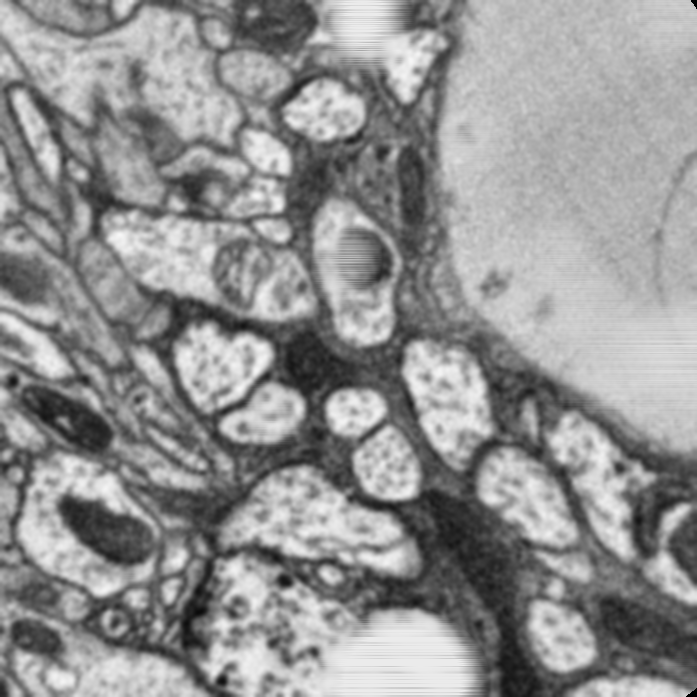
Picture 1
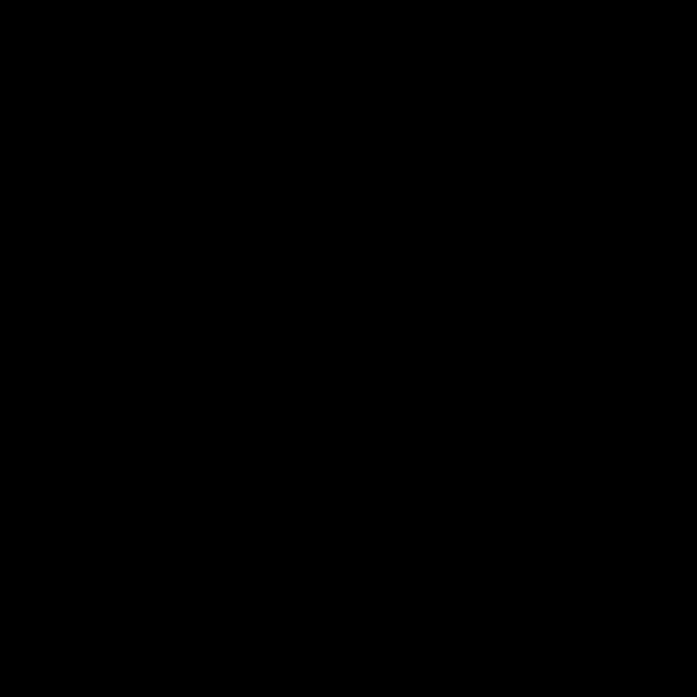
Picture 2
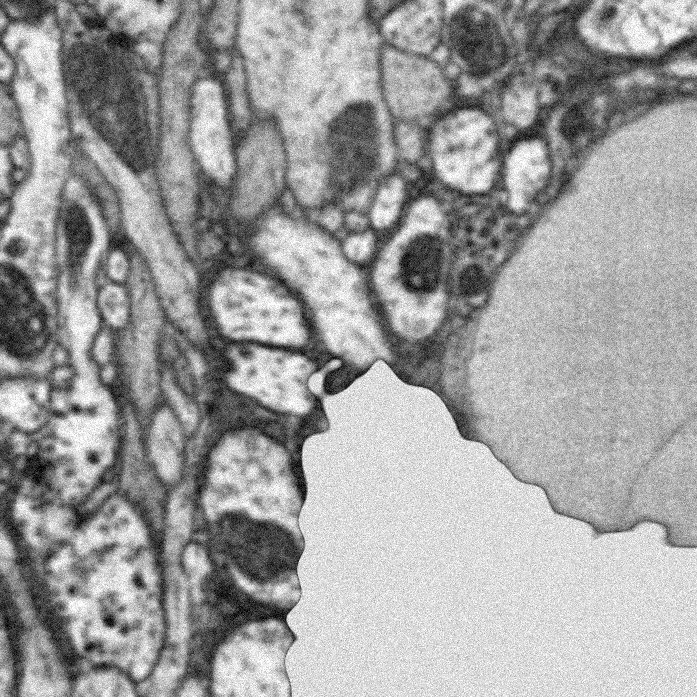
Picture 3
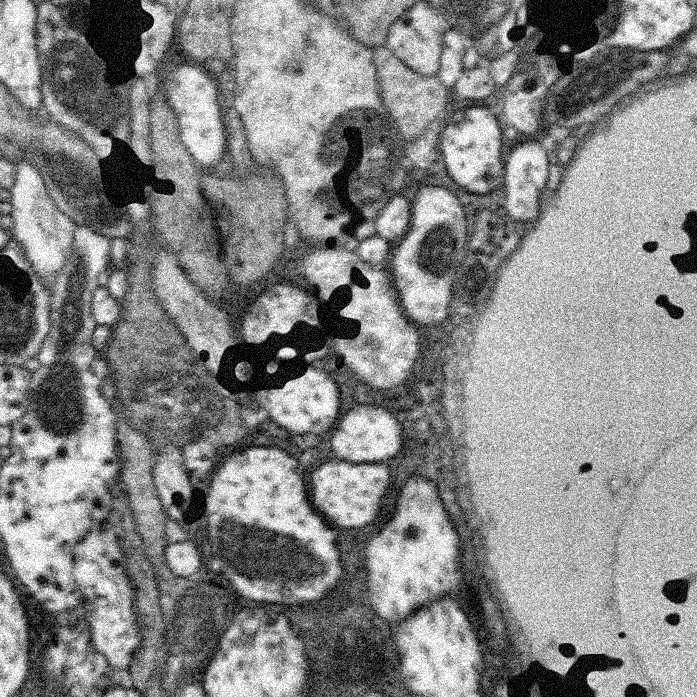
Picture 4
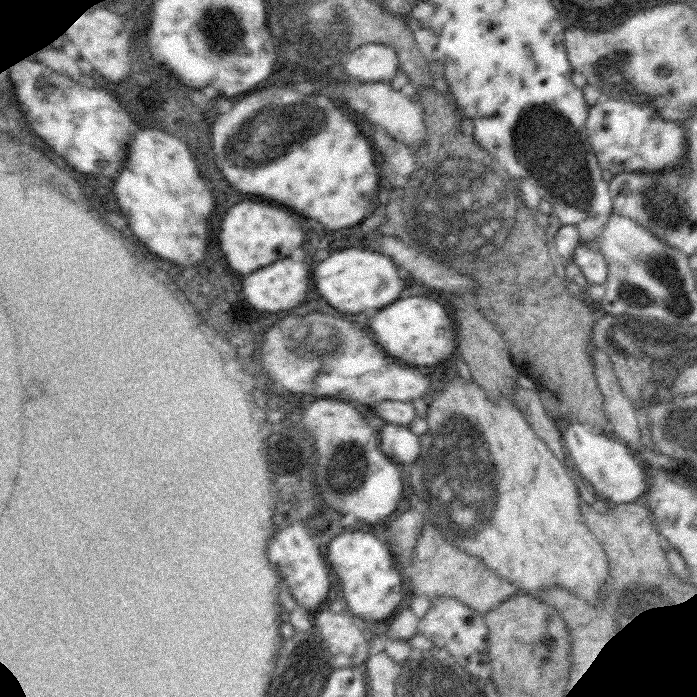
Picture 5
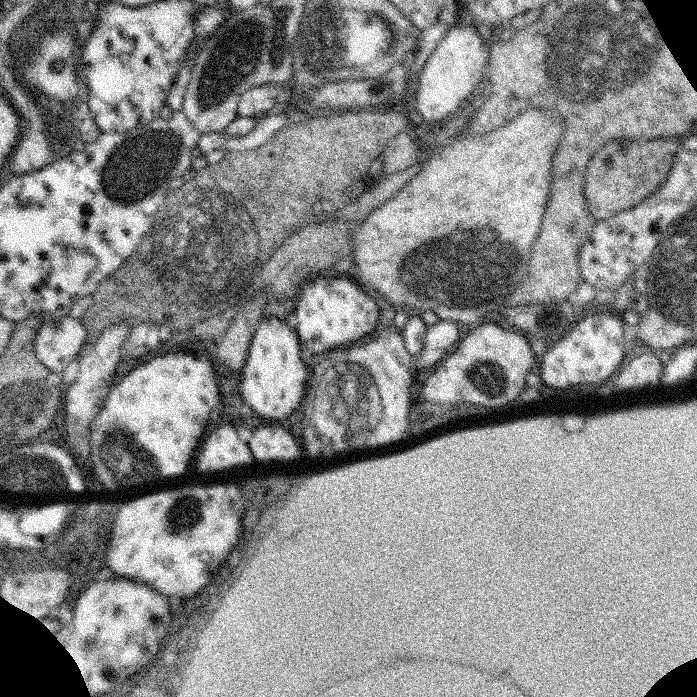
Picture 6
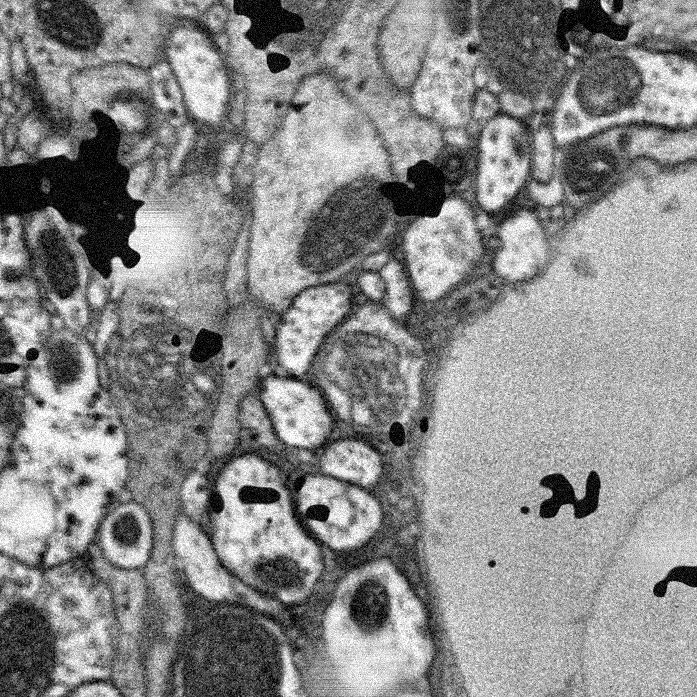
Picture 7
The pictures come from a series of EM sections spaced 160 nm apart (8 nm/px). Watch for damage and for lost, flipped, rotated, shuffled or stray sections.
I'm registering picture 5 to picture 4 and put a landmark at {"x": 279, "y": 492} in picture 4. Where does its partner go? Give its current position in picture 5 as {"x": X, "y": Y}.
{"x": 326, "y": 197}

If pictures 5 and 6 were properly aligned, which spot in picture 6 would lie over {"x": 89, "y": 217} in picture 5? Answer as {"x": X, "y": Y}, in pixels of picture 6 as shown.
{"x": 227, "y": 604}

